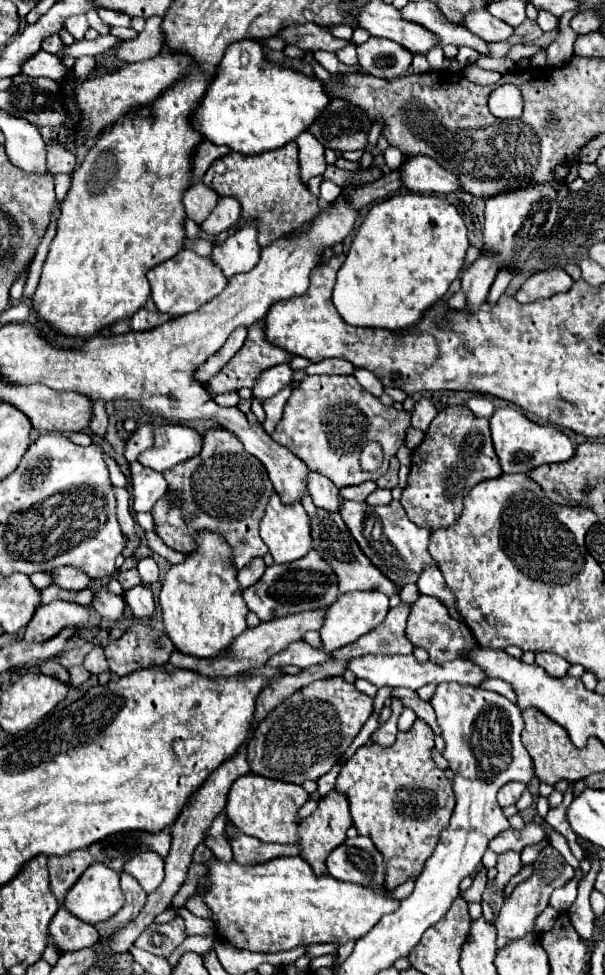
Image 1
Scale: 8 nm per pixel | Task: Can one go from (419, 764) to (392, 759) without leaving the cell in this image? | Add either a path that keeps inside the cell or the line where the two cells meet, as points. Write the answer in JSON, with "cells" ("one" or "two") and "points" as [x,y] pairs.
{"cells":"one","points":[[394,757]]}

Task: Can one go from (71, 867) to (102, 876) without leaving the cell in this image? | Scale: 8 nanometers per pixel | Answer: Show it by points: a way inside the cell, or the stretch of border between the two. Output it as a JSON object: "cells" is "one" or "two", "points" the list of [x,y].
{"cells":"two","points":[[65,906],[67,893],[81,878],[85,869],[88,869],[89,865],[92,865],[94,862]]}

